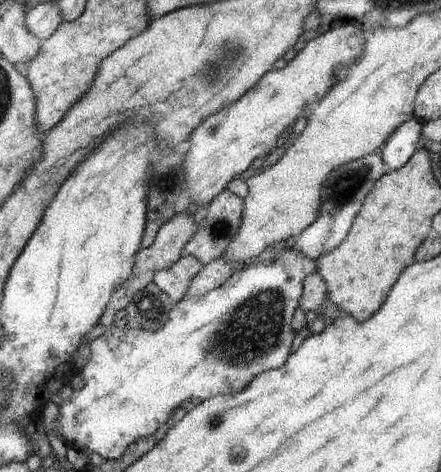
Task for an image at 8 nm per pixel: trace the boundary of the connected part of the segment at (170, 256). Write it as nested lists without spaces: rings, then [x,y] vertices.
[[[179,210],[171,220],[168,220],[161,230],[155,236],[155,242],[146,249],[141,249],[137,254],[135,254],[135,266],[133,266],[133,274],[129,276],[127,280],[123,283],[123,286],[117,288],[113,291],[105,310],[103,311],[103,316],[99,318],[99,324],[103,328],[111,328],[114,325],[115,314],[120,310],[126,309],[127,305],[133,296],[137,292],[141,292],[143,288],[147,288],[148,284],[152,283],[153,274],[157,270],[165,270],[166,268],[171,268],[182,256],[184,252],[185,245],[195,234],[197,230],[197,222],[195,222],[194,214],[189,214],[187,210]]]

